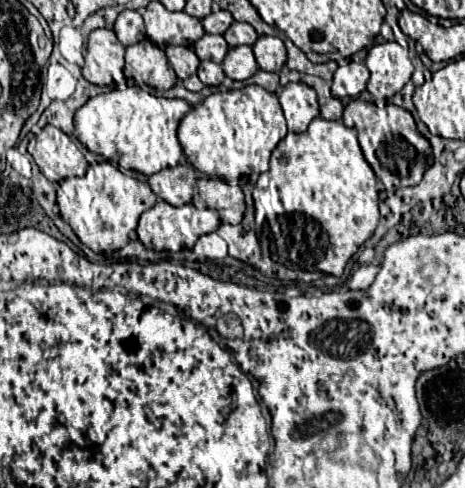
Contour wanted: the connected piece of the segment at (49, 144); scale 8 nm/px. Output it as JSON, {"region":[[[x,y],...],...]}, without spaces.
{"region":[[[46,126],[32,142],[34,142],[34,146],[30,146],[30,154],[32,154],[34,162],[38,164],[40,172],[50,182],[60,182],[60,180],[70,178],[70,176],[82,176],[88,171],[88,163],[84,154],[78,150],[78,146],[62,130],[54,128],[54,126]]]}

